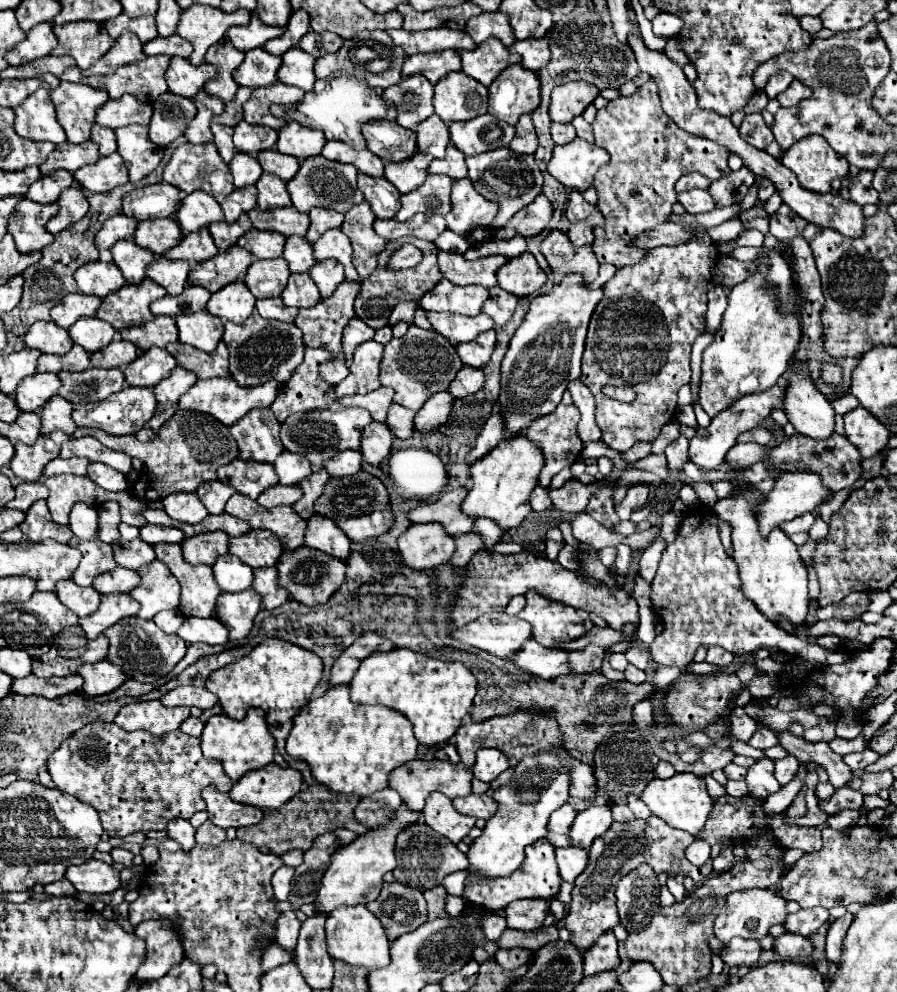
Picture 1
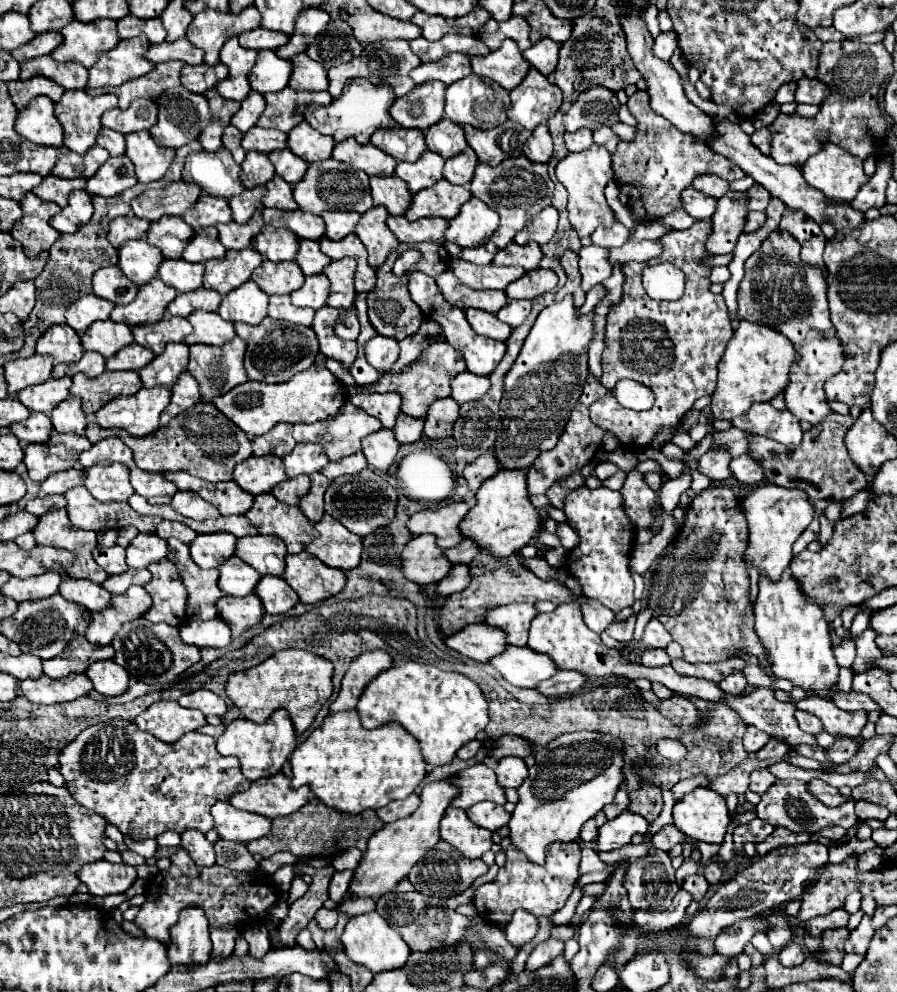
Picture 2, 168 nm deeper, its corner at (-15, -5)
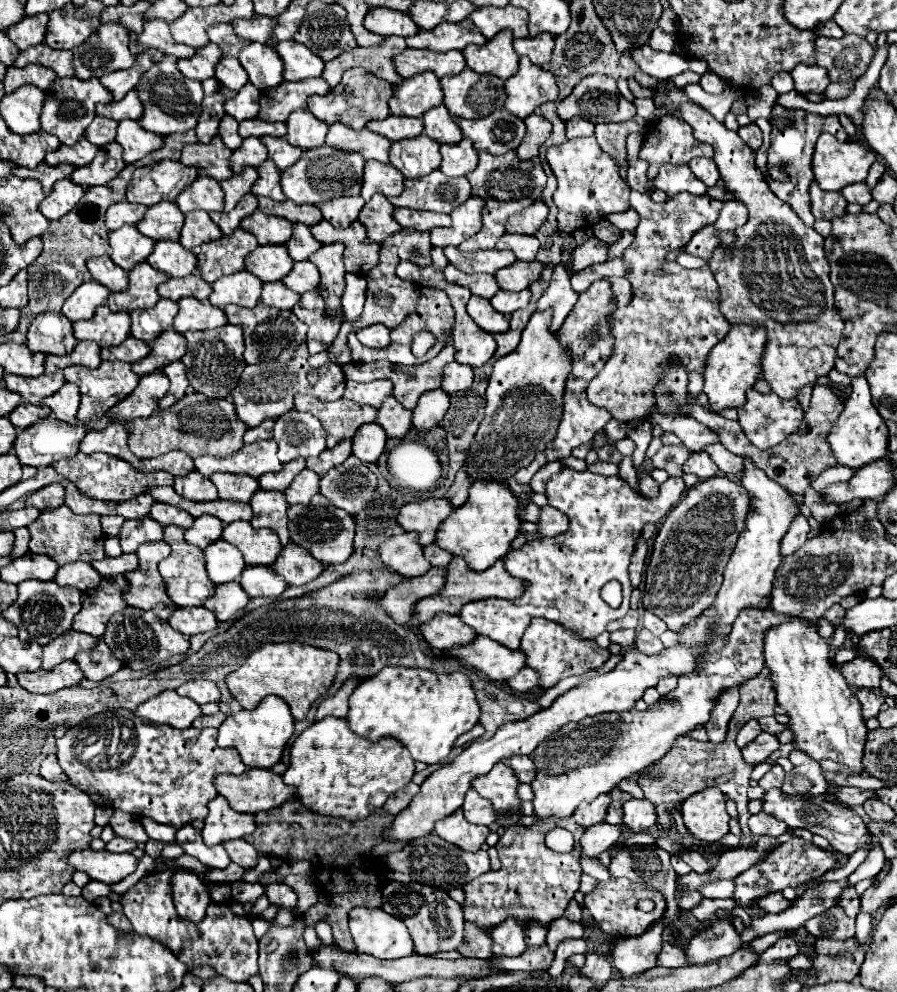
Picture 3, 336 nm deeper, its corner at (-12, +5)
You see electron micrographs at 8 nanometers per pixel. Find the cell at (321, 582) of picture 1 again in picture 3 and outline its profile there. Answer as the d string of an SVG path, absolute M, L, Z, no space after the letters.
M288 543L272 565L278 575L284 577L288 585L306 585L324 573L324 565L316 561L304 547Z

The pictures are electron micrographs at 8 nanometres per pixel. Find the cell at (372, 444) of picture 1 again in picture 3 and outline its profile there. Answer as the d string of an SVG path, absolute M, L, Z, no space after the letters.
M364 423L354 435L352 453L366 463L380 459L386 447L386 431L378 423Z

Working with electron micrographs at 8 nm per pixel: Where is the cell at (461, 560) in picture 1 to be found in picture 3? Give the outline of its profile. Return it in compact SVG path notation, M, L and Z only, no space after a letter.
M432 567L428 573L414 579L406 579L398 587L390 589L382 599L382 607L392 615L398 625L408 625L412 605L428 595L436 595L438 591L442 591L444 583L446 567Z

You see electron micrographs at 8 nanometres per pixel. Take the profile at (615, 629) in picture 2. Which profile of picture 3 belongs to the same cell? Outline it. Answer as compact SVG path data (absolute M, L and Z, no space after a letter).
M618 629L614 633L610 633L610 641L612 643L618 643L620 647L632 647L634 645L634 639L636 639L636 629Z

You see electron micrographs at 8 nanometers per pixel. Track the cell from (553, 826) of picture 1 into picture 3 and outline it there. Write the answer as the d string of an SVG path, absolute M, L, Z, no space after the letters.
M596 797L596 801L592 801L592 805L580 805L580 809L576 809L574 813L574 821L582 827L592 827L604 821L606 815L606 807L610 805L610 797Z

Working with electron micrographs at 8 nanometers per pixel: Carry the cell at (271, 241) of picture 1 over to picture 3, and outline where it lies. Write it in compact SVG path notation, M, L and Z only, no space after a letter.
M260 211L246 217L240 227L252 233L260 245L284 245L292 237L292 223L282 217L270 217Z

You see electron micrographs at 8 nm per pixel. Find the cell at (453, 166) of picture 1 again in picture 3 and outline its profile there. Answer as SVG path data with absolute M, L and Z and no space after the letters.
M464 137L454 145L440 145L442 165L440 171L448 177L468 175L478 165L478 151L472 147L472 141Z

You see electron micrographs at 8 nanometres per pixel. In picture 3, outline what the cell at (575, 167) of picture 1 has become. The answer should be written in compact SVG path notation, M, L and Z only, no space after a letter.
M580 137L548 149L546 161L558 179L554 203L558 207L558 229L572 233L576 229L588 229L600 219L626 211L630 207L630 187L620 179L616 163L596 145L594 137Z

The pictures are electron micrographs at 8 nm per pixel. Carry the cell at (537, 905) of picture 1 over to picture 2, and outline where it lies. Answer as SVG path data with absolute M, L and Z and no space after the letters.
M523 909L515 911L511 923L505 925L505 935L515 949L523 949L537 935L537 917Z

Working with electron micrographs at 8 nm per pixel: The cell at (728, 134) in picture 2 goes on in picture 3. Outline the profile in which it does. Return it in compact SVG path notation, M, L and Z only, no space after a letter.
M812 181L812 185L810 185L810 201L812 201L812 215L816 219L828 219L828 221L832 221L834 217L846 215L848 201L844 201L842 193L822 191L816 185L816 181Z

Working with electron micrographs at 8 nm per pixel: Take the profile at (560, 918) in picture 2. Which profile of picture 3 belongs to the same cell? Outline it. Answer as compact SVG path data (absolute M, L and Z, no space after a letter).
M530 921L528 923L528 945L542 945L546 937L546 923L542 921Z

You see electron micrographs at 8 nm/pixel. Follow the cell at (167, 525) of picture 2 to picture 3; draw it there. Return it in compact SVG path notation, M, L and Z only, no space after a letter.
M154 503L150 509L150 517L156 519L160 525L178 525L182 529L190 529L194 523L194 517L190 513L184 513L182 509L176 509L166 503Z

